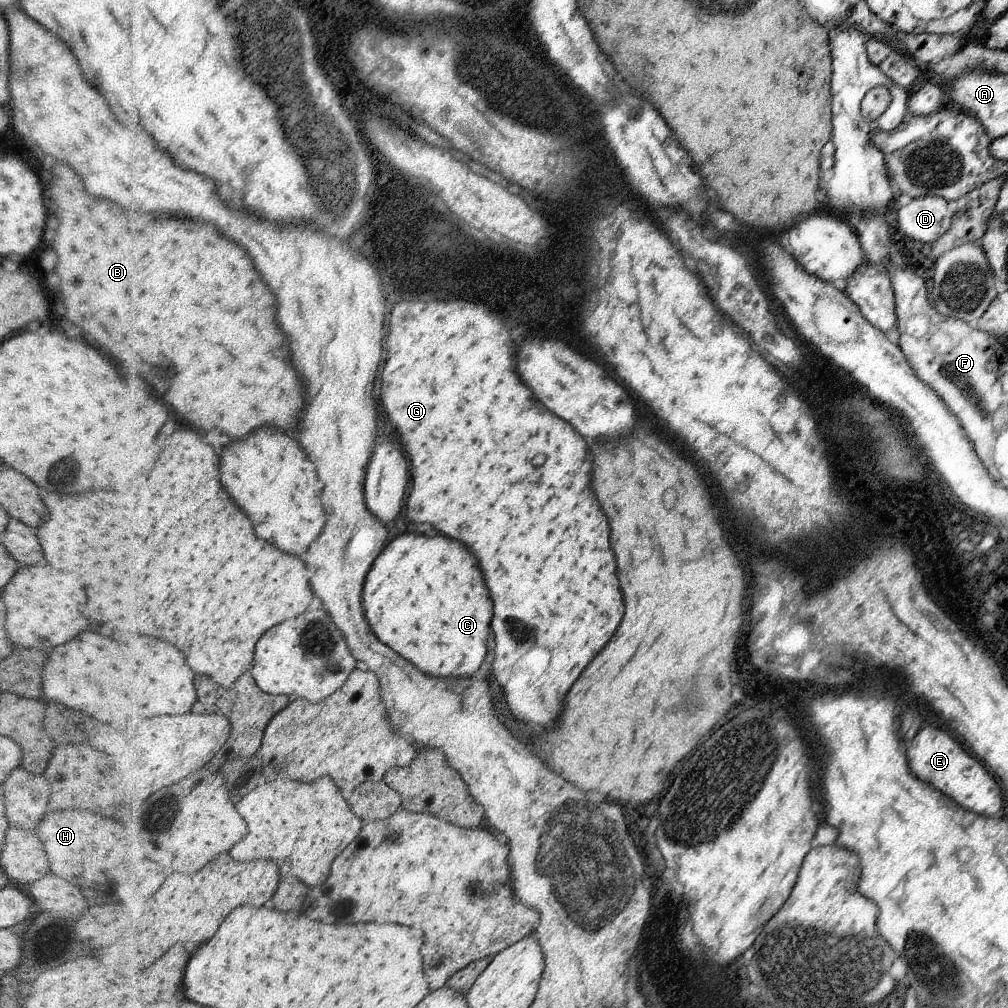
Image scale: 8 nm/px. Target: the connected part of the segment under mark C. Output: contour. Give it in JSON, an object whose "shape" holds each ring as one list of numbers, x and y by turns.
{"shape":[[408,532,388,540,387,545,388,548,383,548,384,556,376,560,376,568,371,570,372,576,368,575,365,587,365,609,376,636,430,676,474,674,486,658,492,620,492,598,476,556,462,542,442,534,424,536]]}

